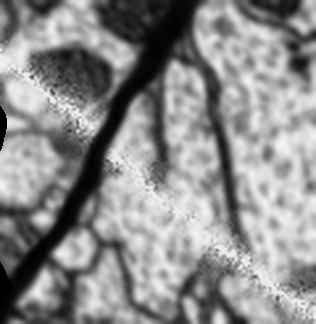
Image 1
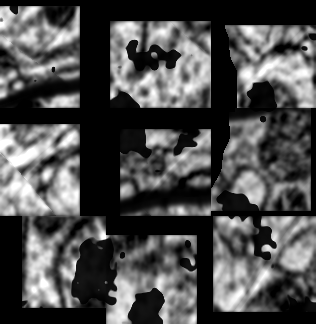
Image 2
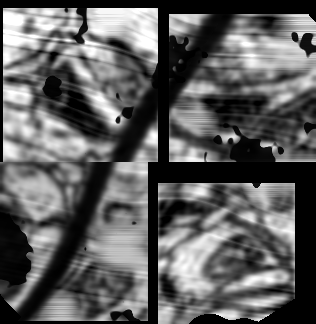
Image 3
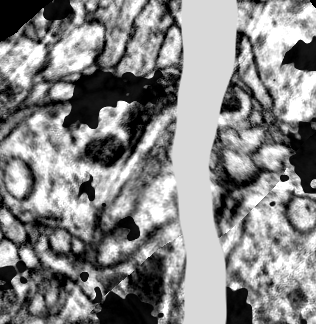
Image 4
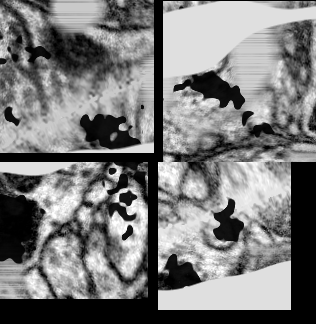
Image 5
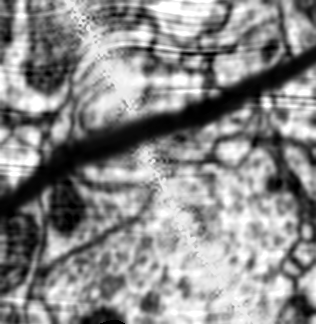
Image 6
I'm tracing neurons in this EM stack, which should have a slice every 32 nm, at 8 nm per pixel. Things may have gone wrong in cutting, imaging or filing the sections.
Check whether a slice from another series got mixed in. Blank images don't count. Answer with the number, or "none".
1

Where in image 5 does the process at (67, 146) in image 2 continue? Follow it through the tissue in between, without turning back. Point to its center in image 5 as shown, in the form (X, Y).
(259, 235)

